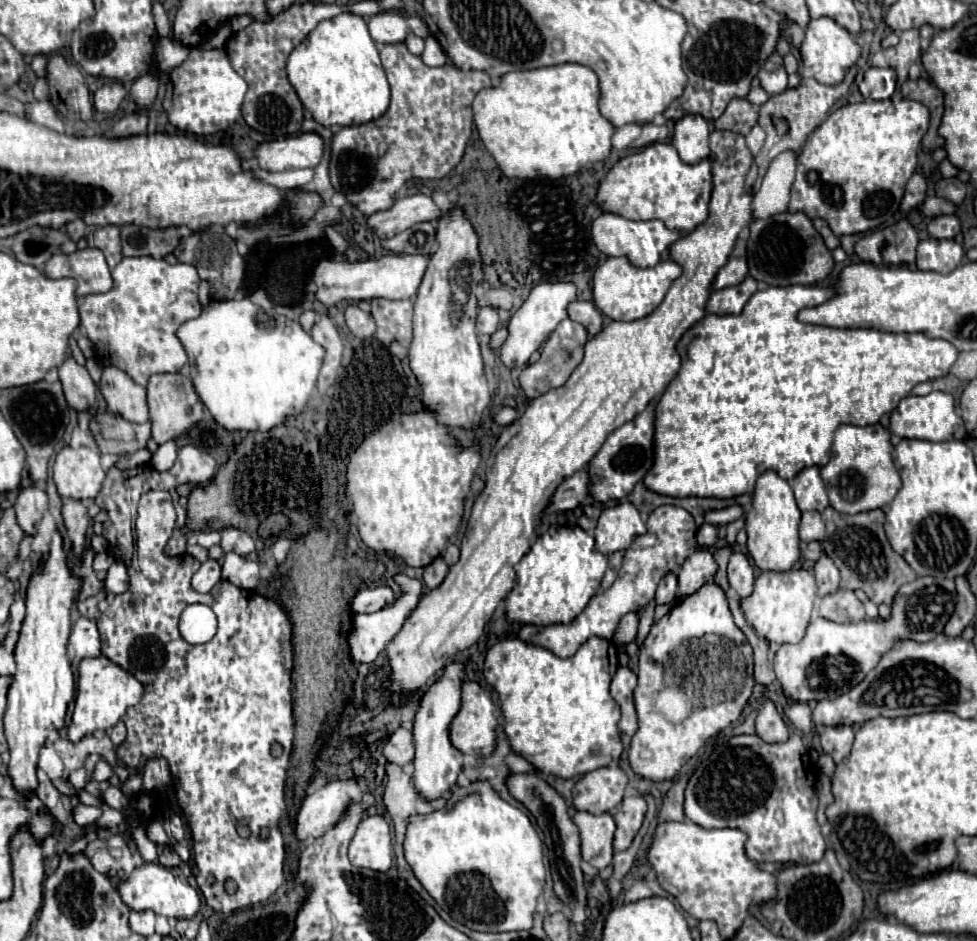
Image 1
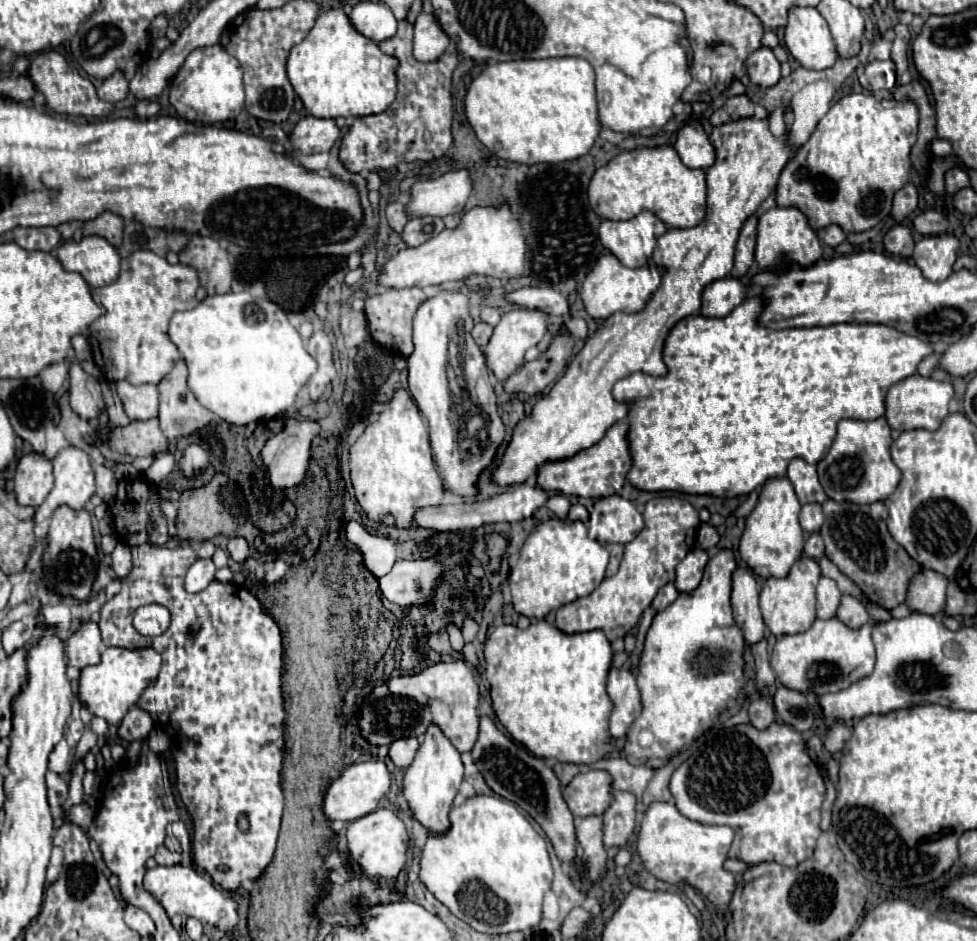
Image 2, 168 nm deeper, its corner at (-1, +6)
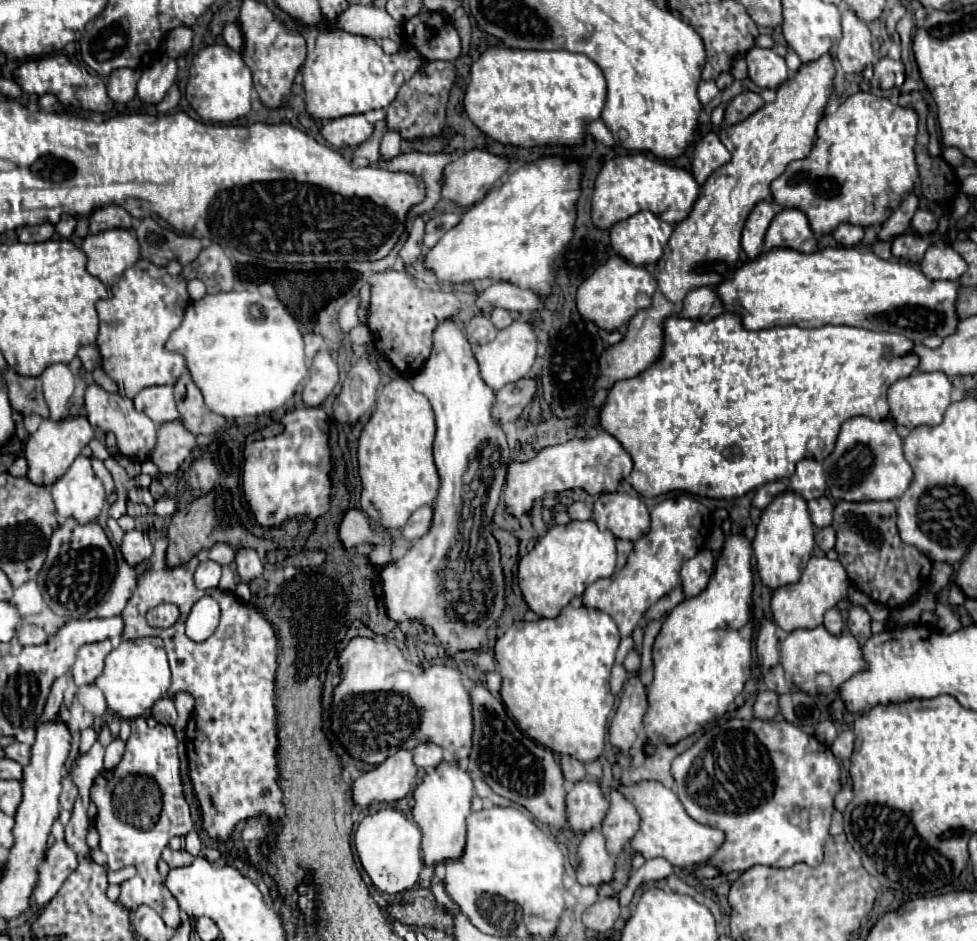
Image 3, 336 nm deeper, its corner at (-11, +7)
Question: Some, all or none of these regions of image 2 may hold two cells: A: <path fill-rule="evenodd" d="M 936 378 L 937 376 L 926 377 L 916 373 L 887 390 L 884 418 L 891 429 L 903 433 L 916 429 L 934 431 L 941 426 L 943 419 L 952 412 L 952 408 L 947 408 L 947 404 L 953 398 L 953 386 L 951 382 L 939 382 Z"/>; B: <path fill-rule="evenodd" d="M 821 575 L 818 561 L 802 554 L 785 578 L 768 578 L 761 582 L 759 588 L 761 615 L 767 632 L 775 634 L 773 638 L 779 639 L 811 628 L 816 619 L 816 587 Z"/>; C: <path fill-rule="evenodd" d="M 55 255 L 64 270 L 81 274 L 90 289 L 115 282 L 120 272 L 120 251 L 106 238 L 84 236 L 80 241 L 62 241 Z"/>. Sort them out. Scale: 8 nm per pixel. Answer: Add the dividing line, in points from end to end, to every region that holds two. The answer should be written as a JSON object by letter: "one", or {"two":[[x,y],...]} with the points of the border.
{"A":"one","B":"one","C":"one"}

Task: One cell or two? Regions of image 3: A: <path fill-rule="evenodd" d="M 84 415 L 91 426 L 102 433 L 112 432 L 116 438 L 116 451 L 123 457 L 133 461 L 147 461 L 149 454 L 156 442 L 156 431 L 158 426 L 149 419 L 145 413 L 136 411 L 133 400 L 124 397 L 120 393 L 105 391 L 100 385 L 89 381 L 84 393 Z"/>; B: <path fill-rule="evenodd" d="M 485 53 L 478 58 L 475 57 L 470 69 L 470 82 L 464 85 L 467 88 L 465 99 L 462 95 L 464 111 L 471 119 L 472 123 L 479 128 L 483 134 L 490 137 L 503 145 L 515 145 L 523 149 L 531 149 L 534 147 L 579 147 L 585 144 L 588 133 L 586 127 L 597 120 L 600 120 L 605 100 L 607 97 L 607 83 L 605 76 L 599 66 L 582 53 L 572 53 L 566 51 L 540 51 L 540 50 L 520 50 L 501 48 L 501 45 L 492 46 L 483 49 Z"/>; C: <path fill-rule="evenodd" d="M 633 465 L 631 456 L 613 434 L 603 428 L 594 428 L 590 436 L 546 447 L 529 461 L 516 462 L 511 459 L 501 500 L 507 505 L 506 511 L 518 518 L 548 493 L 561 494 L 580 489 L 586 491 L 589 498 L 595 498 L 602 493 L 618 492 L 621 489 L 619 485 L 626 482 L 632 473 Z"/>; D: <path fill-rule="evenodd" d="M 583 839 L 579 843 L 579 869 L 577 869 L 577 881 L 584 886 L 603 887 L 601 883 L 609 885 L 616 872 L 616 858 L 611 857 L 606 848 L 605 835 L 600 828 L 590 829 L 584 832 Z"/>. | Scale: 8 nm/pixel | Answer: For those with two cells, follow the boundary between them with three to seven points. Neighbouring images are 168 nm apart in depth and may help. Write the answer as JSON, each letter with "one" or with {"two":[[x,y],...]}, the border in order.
{"A":"one","B":"one","C":"one","D":"one"}

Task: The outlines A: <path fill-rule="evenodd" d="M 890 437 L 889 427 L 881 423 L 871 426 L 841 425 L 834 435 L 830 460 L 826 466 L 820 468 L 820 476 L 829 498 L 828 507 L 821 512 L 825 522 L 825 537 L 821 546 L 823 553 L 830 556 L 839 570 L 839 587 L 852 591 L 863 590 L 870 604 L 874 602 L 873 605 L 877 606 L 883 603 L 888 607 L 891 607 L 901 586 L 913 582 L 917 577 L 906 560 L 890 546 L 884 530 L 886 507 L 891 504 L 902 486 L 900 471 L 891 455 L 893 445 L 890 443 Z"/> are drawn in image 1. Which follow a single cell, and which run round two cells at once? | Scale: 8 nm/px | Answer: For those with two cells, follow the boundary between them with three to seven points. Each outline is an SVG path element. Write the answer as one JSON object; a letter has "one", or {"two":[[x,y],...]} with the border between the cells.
{"A":{"two":[[829,505],[838,511],[851,514],[877,508],[885,510]]}}

